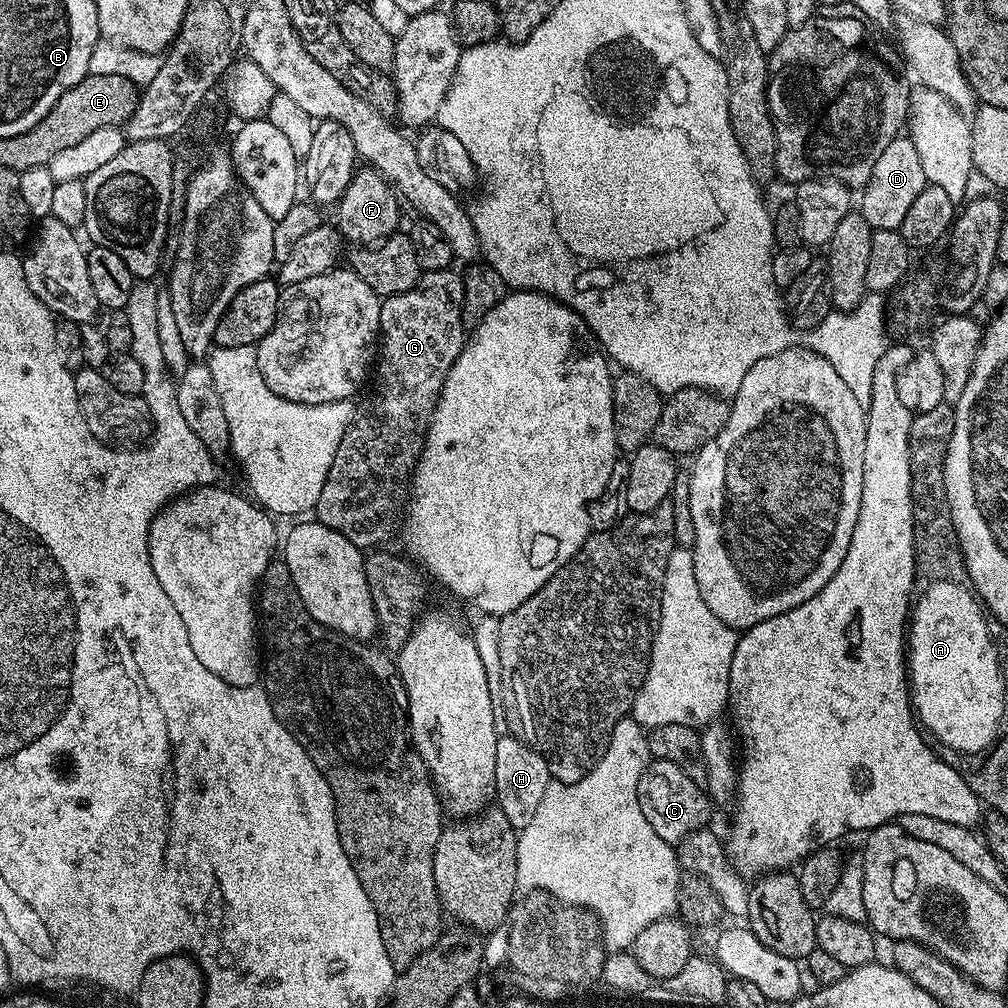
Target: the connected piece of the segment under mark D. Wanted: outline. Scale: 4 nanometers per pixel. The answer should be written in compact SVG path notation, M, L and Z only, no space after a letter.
M901 134L890 142L890 146L886 146L886 150L882 150L878 162L874 162L868 183L858 196L858 211L874 230L898 230L910 206L914 206L914 198L918 198L918 194L922 194L928 185L914 142L909 135Z

